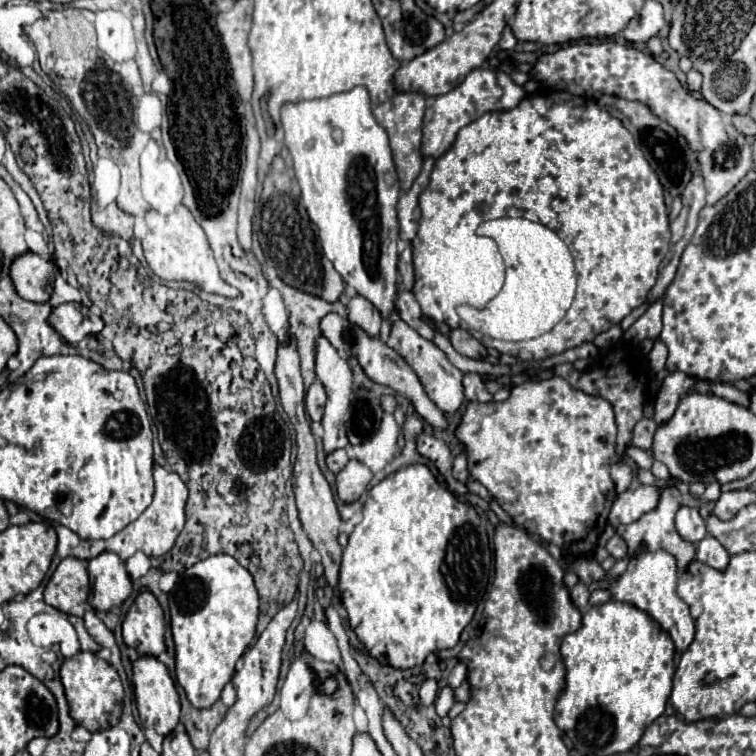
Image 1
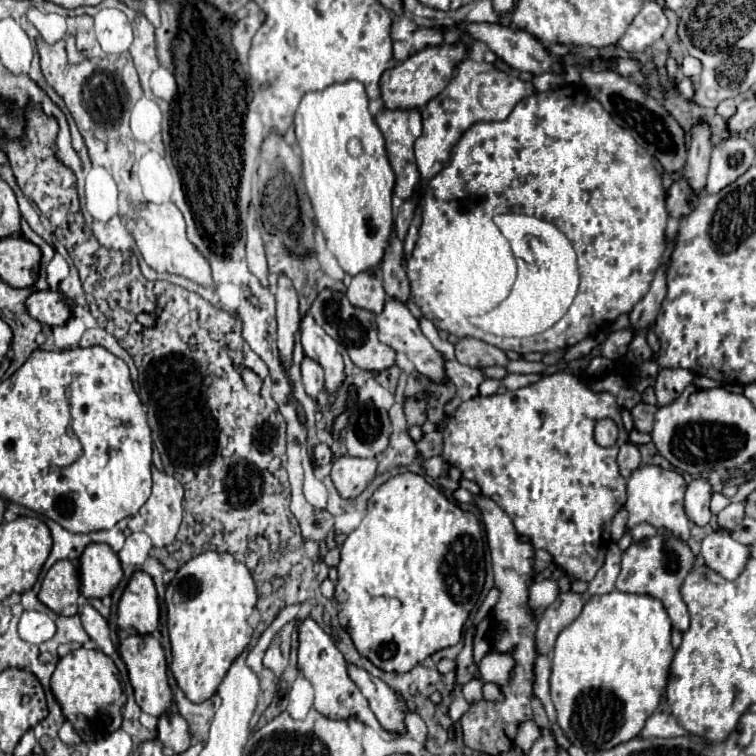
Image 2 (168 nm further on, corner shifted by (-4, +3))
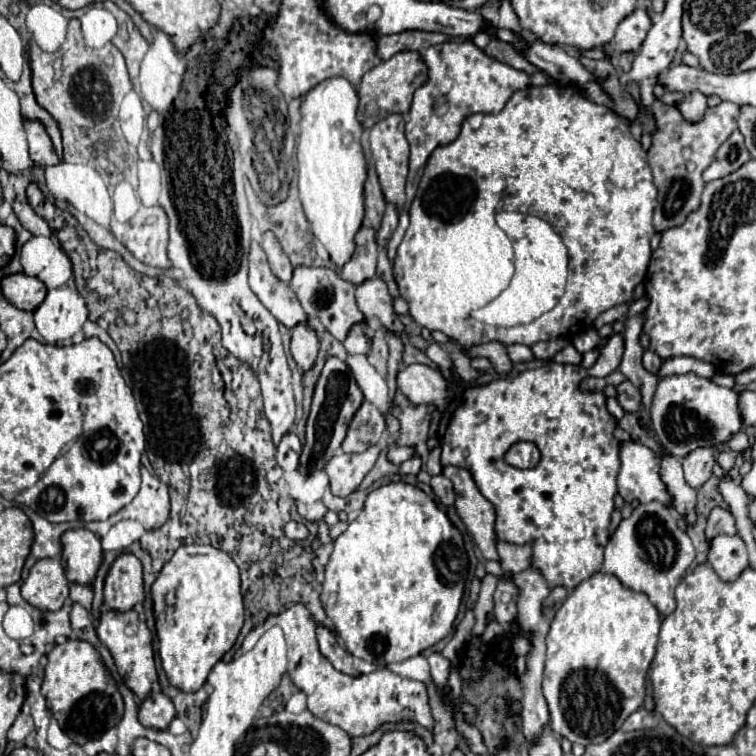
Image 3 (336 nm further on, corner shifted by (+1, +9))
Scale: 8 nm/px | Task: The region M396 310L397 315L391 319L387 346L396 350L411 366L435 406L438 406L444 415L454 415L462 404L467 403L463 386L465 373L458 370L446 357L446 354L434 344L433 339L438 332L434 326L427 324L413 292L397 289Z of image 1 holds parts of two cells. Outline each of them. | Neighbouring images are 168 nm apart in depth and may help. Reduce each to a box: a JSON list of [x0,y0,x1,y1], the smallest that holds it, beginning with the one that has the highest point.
[[396,289,438,341],[387,316,467,415]]

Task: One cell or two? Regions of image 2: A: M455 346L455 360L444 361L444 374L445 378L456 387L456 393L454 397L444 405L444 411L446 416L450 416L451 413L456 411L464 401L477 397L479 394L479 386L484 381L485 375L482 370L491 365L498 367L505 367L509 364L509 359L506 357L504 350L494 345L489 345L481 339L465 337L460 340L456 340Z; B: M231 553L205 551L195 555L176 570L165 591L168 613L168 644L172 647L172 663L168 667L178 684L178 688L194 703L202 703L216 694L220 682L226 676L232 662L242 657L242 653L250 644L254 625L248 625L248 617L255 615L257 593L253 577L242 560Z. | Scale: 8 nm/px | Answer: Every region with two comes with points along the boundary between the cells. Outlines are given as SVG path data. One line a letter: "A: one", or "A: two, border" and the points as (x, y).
A: two, border (455, 360), (469, 366), (476, 366), (481, 370)
B: one

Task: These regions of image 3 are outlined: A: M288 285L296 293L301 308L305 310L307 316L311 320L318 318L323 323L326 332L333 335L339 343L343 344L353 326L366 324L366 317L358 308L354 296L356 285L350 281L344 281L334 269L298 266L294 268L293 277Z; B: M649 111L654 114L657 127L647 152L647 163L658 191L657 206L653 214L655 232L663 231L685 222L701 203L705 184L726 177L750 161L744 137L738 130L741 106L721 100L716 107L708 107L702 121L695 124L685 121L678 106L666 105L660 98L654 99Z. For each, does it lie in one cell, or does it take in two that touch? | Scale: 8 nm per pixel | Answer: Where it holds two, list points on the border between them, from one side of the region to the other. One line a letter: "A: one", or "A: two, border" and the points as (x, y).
A: one
B: two, border (737, 130), (716, 149), (714, 158), (701, 174), (701, 178), (706, 183)

